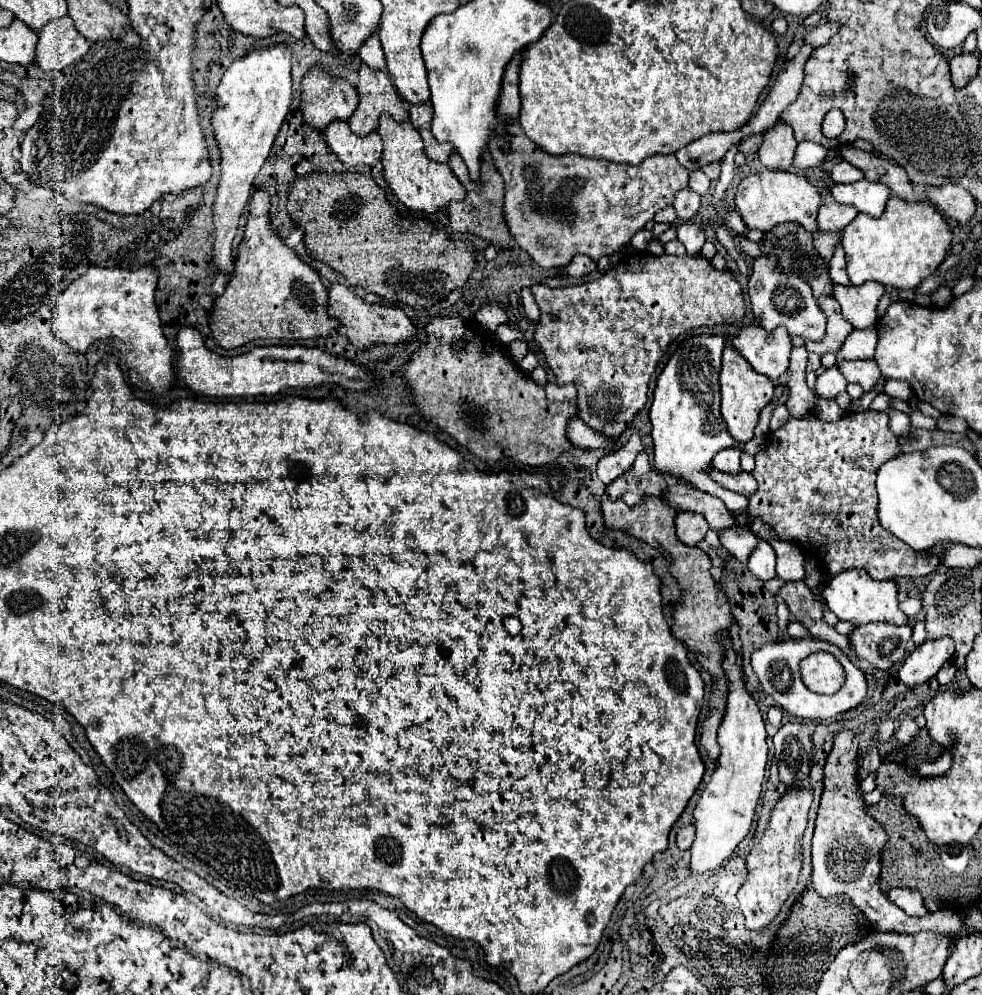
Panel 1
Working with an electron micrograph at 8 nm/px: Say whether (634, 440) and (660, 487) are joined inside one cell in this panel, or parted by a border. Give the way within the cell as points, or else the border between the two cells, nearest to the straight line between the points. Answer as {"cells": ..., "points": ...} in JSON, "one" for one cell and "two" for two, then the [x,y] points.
{"cells":"two","points":[[606,486],[627,474],[633,468],[637,455],[645,449]]}

